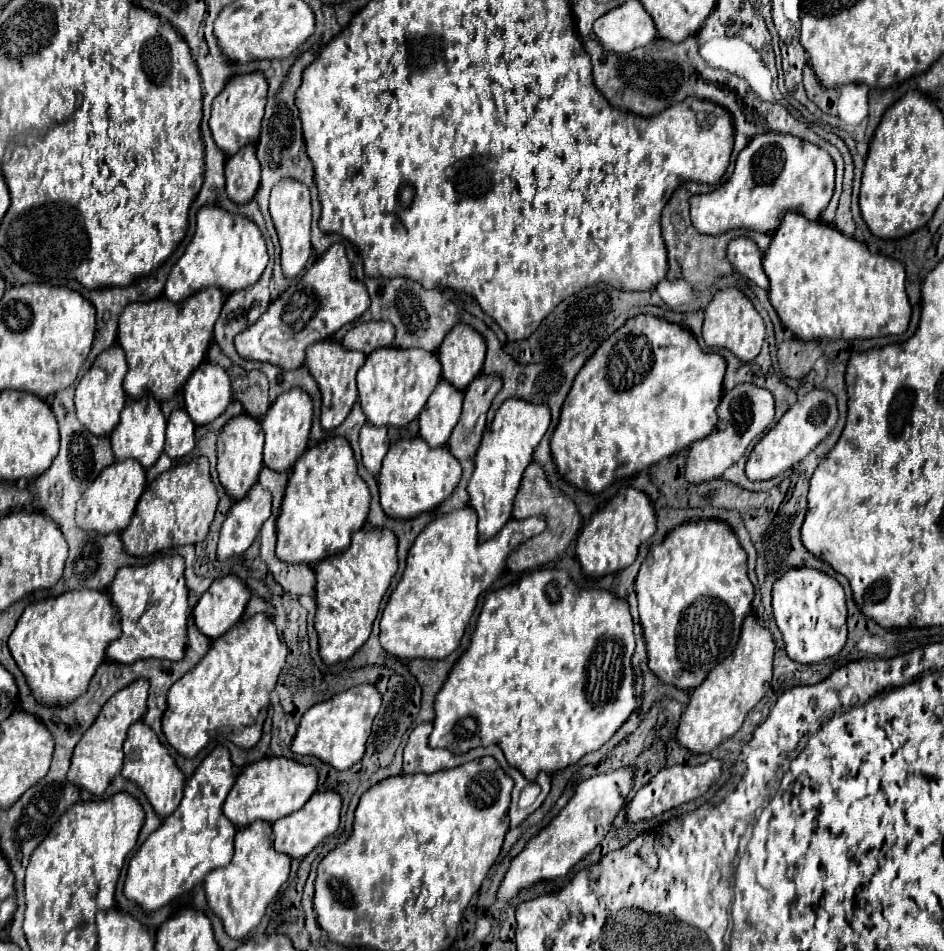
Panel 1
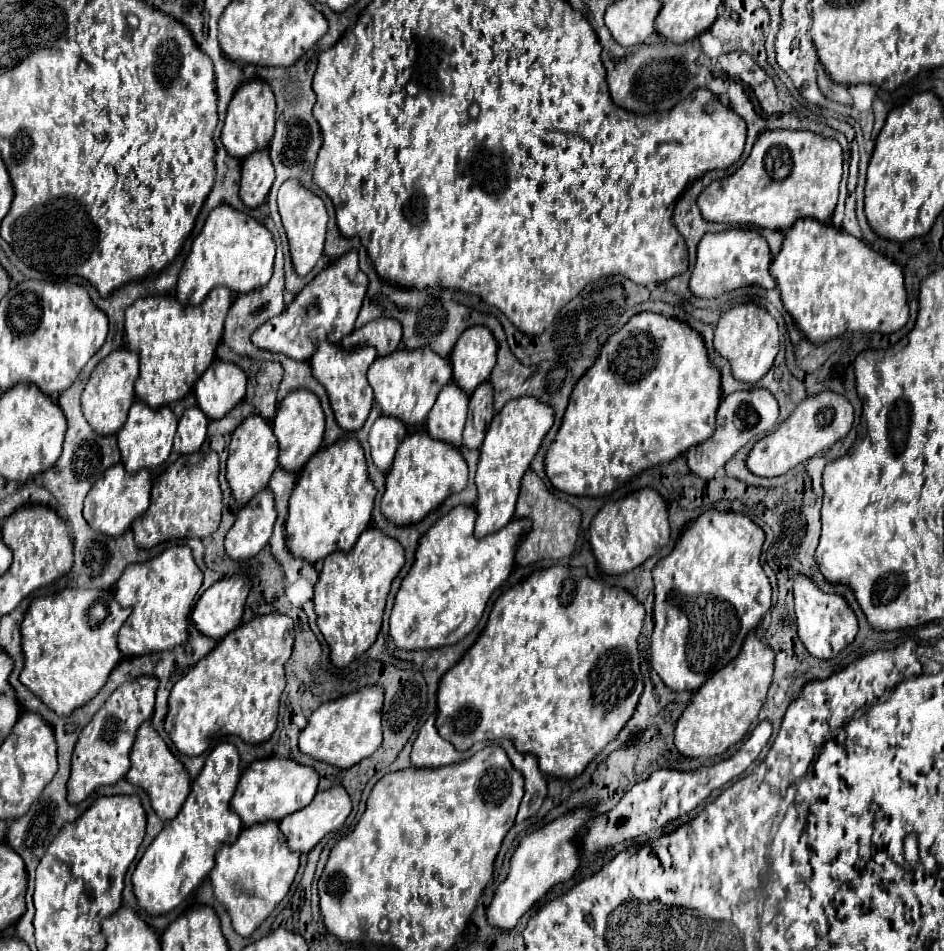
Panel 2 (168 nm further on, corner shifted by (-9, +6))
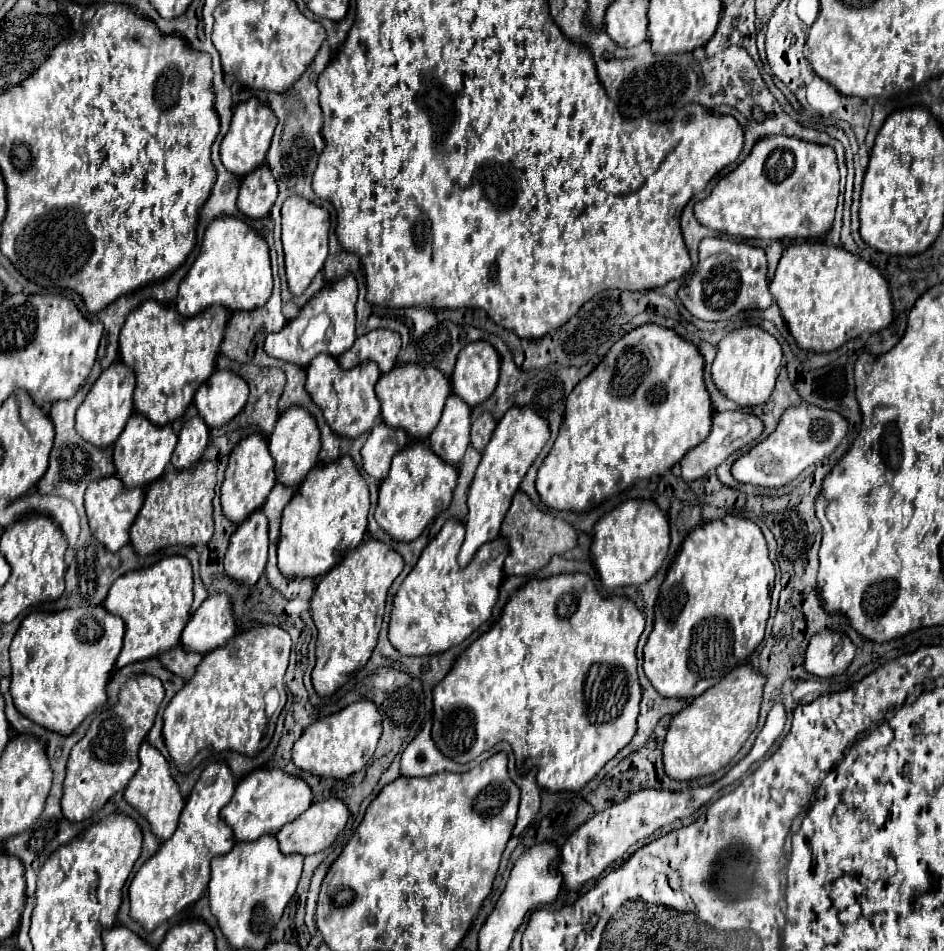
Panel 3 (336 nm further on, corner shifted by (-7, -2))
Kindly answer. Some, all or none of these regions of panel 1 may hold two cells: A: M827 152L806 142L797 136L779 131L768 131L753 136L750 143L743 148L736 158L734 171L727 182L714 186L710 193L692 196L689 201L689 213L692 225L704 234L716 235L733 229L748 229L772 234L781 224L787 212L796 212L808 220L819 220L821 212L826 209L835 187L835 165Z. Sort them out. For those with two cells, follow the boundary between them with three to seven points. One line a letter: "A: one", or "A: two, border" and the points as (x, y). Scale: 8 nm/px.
A: one

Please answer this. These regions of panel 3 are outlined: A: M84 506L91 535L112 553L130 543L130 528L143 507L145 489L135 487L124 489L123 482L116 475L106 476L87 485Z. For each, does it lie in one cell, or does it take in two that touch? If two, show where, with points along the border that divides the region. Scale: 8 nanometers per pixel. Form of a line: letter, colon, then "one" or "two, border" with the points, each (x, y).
A: one

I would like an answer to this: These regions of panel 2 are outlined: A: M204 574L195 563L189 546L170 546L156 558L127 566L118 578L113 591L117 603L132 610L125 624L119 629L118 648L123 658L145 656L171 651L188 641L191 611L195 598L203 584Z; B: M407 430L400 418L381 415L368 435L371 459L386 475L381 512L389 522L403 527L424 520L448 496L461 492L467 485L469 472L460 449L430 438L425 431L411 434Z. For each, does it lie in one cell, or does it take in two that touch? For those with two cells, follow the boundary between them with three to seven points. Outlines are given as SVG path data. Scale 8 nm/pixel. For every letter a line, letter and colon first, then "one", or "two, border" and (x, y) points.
A: one
B: two, border (408, 433), (397, 446), (392, 463), (386, 474)

